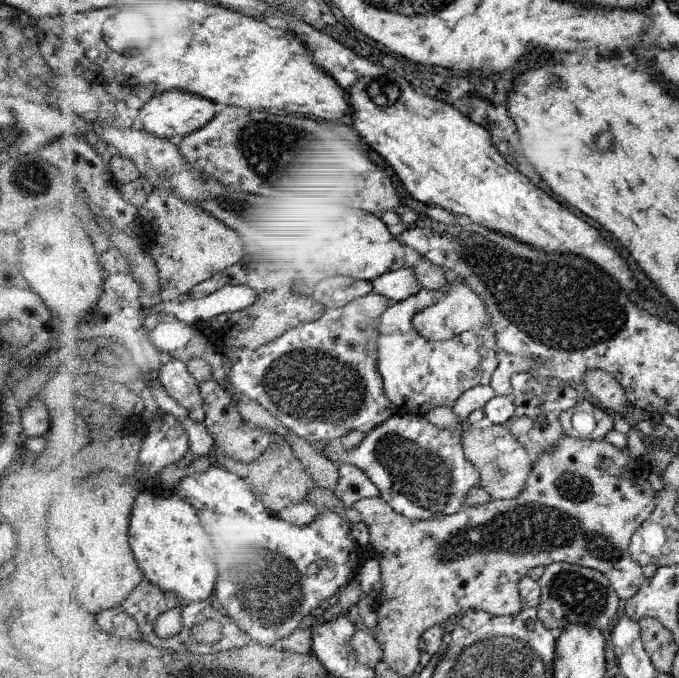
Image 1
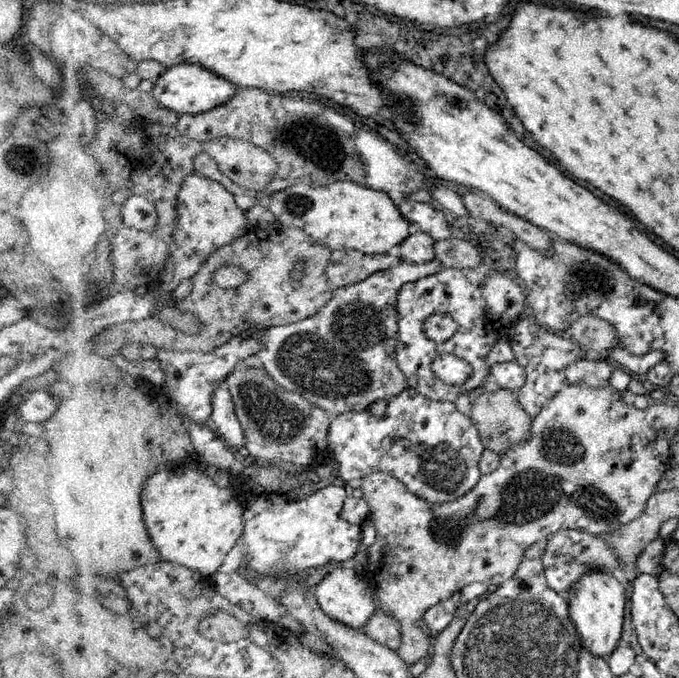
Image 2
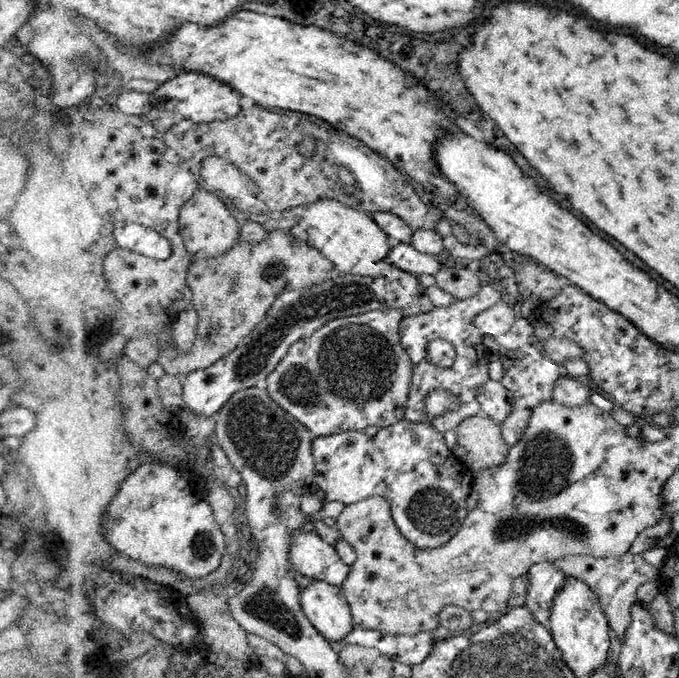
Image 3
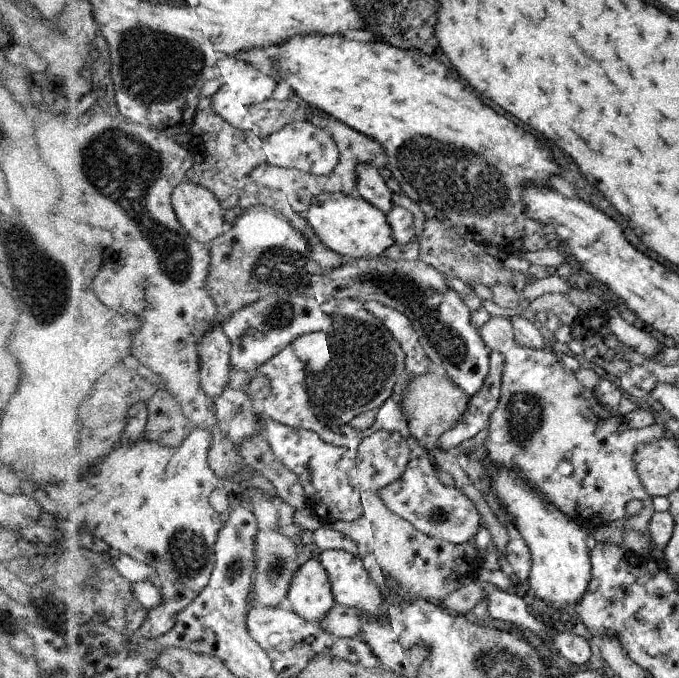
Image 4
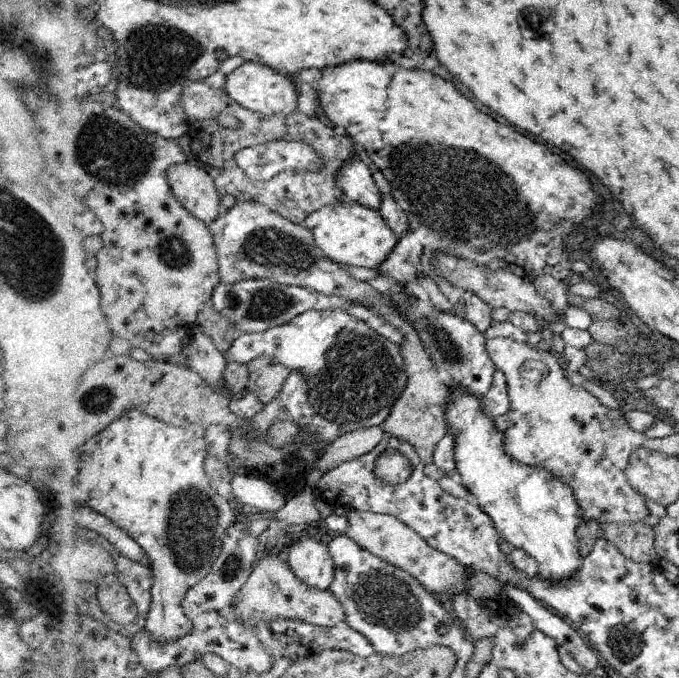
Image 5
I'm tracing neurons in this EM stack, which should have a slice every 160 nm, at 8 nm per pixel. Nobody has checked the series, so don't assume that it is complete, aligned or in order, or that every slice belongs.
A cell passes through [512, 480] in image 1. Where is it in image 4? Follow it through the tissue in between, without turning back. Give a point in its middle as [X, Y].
[433, 403]

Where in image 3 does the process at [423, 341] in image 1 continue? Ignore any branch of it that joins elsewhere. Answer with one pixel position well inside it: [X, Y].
[466, 332]

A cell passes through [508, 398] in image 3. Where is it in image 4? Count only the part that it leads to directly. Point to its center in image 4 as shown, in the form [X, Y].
[443, 322]

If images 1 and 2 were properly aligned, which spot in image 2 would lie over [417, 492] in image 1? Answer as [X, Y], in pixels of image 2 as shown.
[432, 466]

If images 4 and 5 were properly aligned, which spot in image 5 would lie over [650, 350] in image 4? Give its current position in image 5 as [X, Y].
[654, 362]

